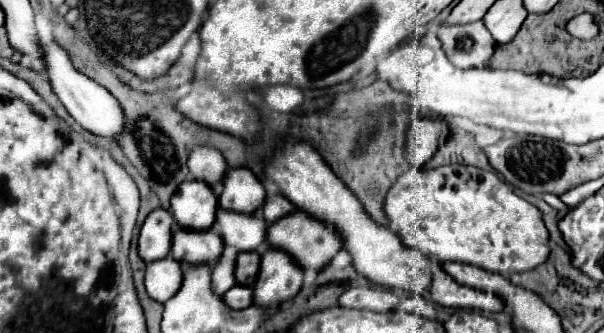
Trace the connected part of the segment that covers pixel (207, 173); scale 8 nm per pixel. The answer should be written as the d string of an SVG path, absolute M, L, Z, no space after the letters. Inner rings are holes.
M210 146L194 148L188 158L188 168L190 168L192 178L210 184L210 188L214 190L220 190L222 178L228 172L228 164L224 156Z

